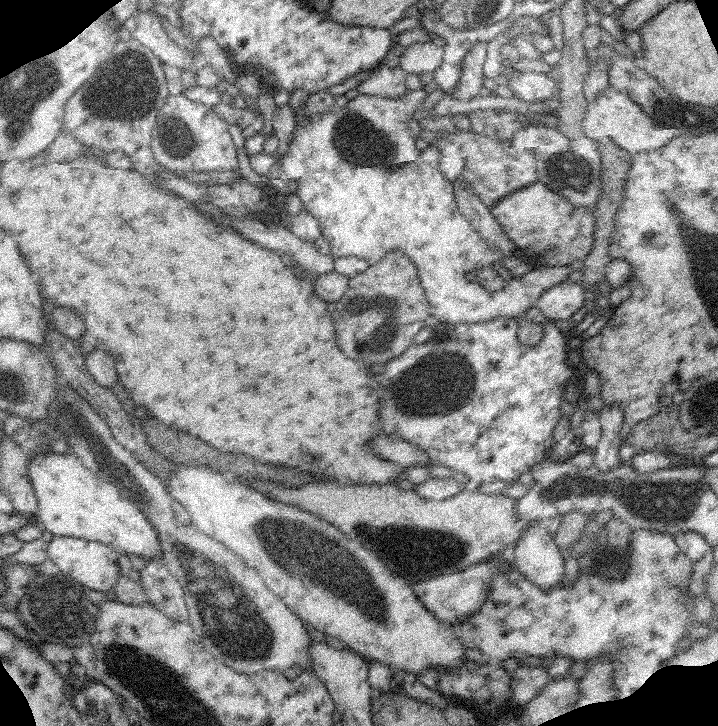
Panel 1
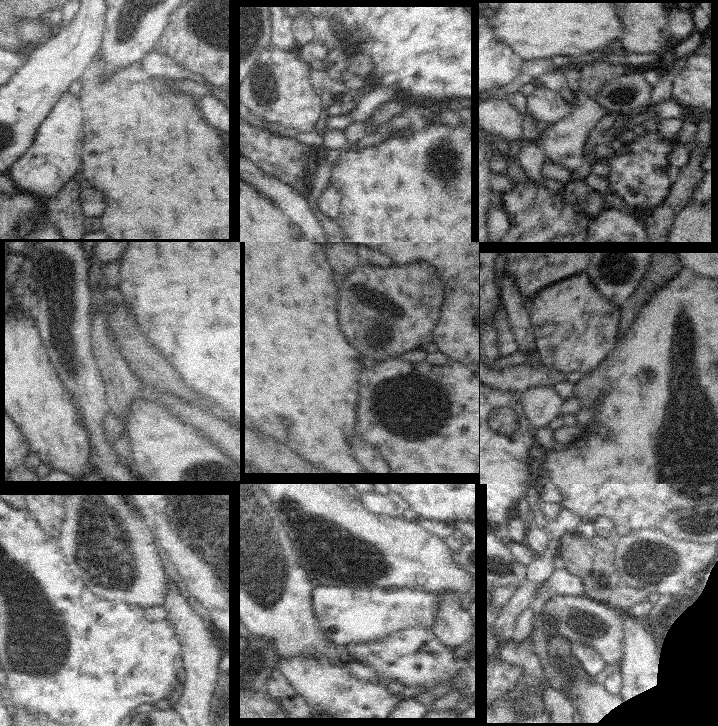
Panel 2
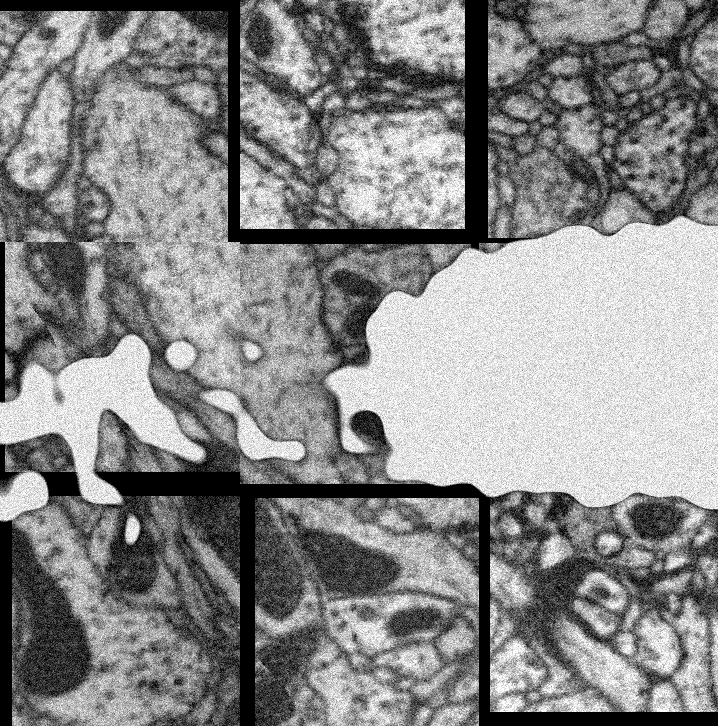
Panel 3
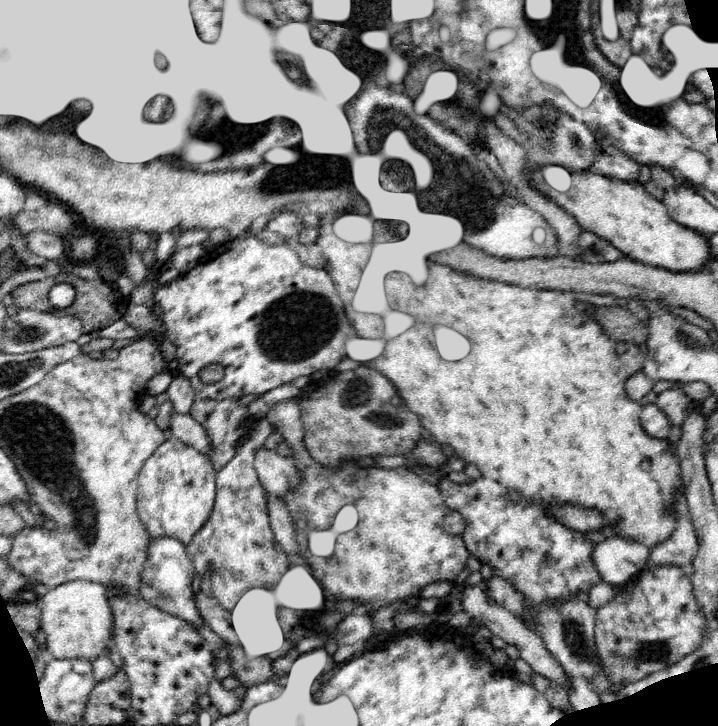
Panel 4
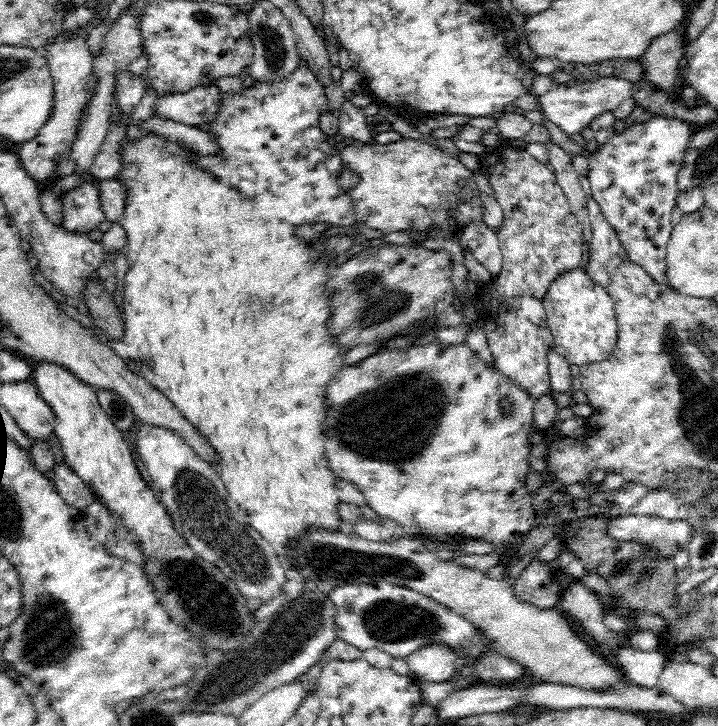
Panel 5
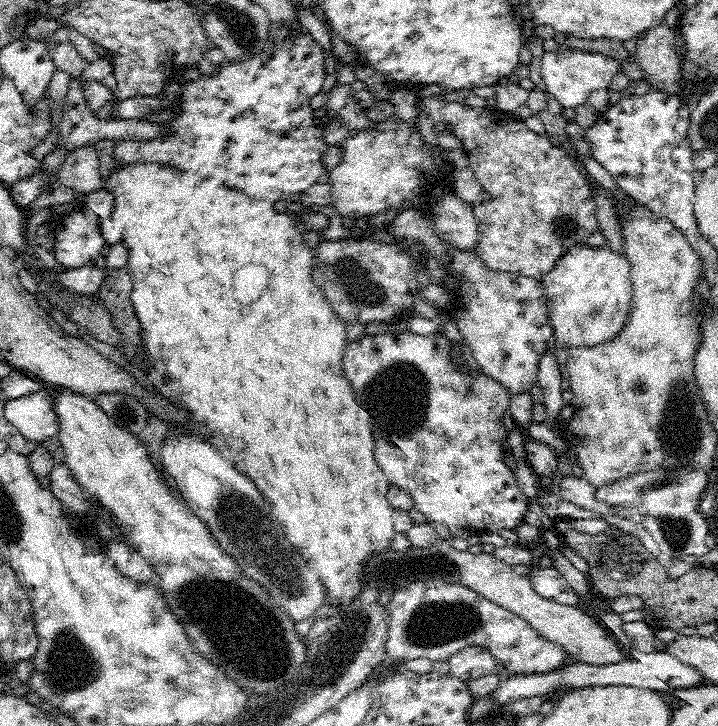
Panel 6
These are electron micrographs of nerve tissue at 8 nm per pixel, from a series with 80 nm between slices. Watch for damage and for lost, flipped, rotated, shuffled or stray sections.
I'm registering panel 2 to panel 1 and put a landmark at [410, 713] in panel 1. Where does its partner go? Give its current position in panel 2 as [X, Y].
[259, 700]

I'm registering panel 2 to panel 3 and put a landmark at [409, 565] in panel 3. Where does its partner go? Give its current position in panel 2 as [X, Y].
[404, 555]

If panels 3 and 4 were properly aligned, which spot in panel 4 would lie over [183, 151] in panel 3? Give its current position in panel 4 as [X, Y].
[593, 497]

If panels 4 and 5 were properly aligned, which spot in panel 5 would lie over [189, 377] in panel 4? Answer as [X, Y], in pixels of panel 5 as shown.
[532, 417]

